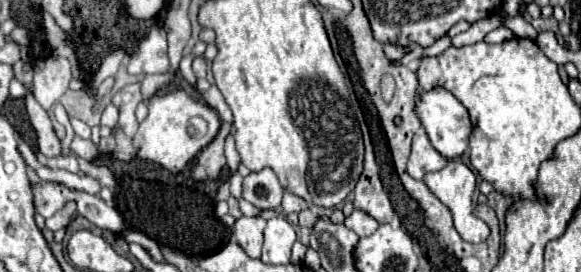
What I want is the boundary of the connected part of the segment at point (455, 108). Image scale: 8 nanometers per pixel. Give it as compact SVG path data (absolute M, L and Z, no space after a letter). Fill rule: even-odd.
M432 88L428 92L418 90L414 108L416 108L416 114L418 114L422 126L426 128L426 134L428 134L432 146L442 156L452 160L452 158L458 158L462 152L468 150L468 136L472 132L468 110L446 88Z

